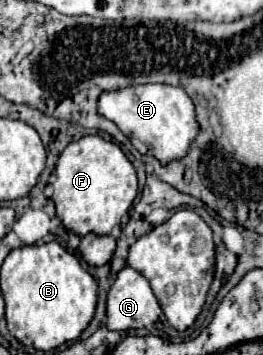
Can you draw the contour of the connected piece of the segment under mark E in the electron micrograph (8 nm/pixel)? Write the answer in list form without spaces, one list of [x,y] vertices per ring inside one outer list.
[[[155,83],[103,93],[99,97],[99,113],[113,121],[131,139],[133,147],[139,153],[153,155],[163,165],[183,159],[183,155],[187,155],[191,143],[195,141],[195,135],[199,135],[195,105],[181,87]]]

